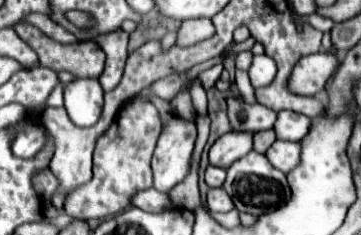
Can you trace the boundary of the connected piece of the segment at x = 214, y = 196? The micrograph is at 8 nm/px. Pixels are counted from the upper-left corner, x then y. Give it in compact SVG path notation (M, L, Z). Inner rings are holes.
M210 189L208 191L208 209L212 213L228 213L230 209L234 209L232 199L228 197L228 193L224 193L224 189Z

